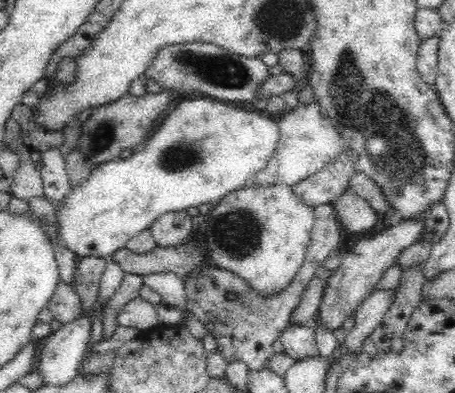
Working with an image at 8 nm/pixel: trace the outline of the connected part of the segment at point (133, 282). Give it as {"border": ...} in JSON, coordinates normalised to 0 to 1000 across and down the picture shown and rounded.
{"border":[[[279,695],[270,705],[262,735],[244,751],[244,761],[229,786],[224,845],[229,865],[242,863],[255,842],[264,842],[257,824],[262,796],[301,756],[343,779],[356,768],[356,753],[349,746],[314,728],[314,702]]]}

